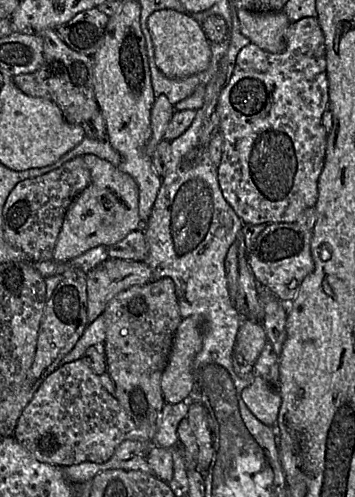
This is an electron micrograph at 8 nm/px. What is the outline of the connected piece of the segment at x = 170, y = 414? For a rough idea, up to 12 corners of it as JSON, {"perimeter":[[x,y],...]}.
{"perimeter":[[187,402],[166,403],[157,420],[153,446],[179,444],[177,429],[187,420]]}

